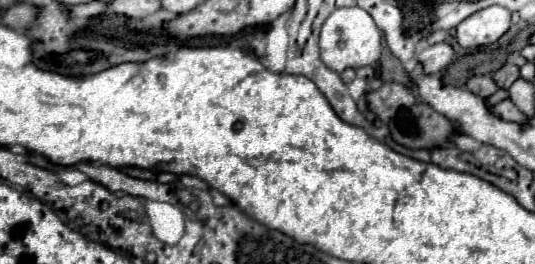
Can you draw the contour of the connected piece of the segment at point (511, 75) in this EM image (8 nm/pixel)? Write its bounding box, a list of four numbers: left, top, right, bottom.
[494,64,519,88]

